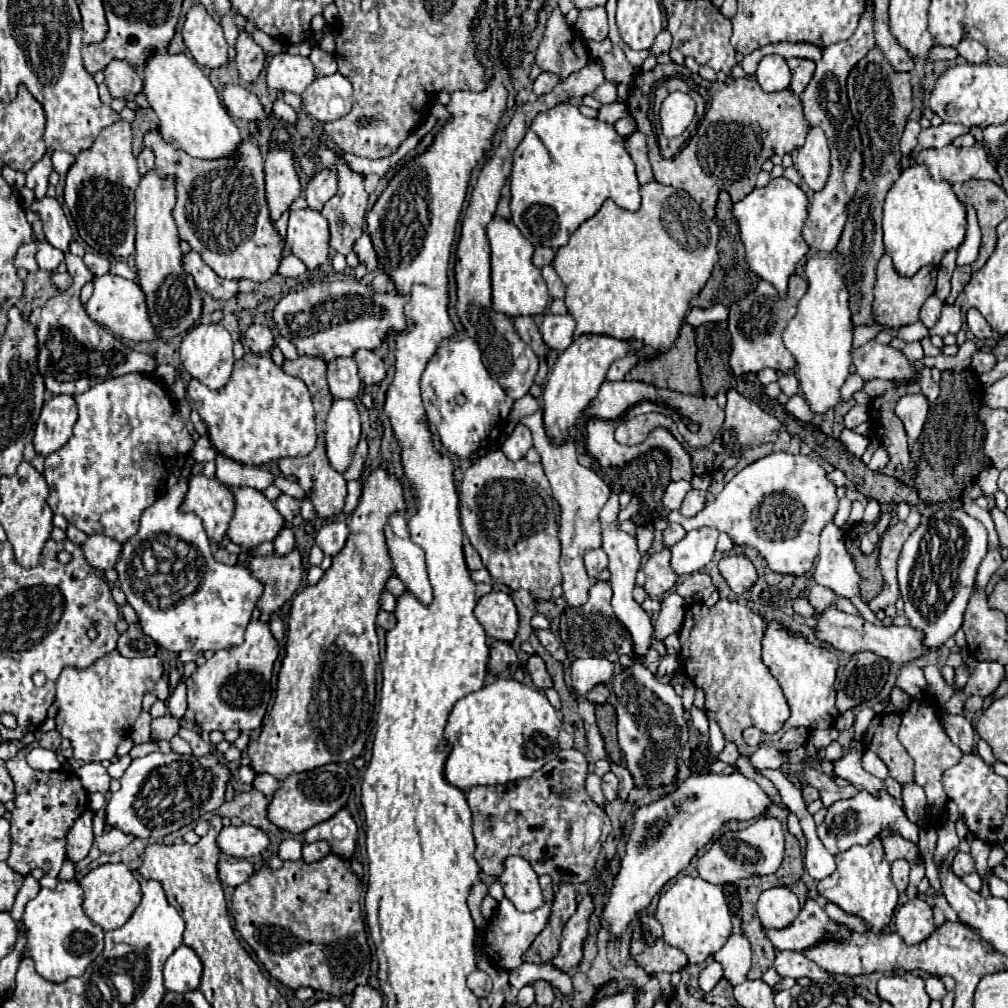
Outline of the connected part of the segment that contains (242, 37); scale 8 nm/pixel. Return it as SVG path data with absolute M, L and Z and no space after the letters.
M239 32L237 38L237 56L235 56L235 64L237 64L237 72L239 78L245 82L253 82L257 80L257 76L261 74L263 66L265 66L265 52L261 46L257 46L253 42L253 38L245 32Z

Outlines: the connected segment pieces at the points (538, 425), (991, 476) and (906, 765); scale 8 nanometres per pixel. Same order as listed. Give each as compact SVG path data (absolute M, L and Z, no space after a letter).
M541 410L521 418L517 424L525 424L533 432L535 450L541 456L541 464L545 470L545 476L549 478L553 498L561 508L561 522L559 522L559 542L561 542L561 574L563 574L563 596L569 606L581 606L587 600L587 592L591 586L591 580L587 578L585 566L583 566L583 554L591 548L601 546L601 530L597 514L605 506L605 502L611 496L609 486L589 468L583 468L577 462L575 446L571 440L567 440L563 446L549 444L549 438L543 430L543 414Z
M985 468L985 470L979 474L979 478L977 478L977 482L979 482L981 490L983 490L983 496L985 496L987 502L989 502L989 508L987 508L989 512L995 508L997 478L999 478L999 470L997 470L997 468Z
M877 714L863 736L863 744L887 764L891 778L899 784L913 784L913 758L901 746L897 726L901 726L899 714Z

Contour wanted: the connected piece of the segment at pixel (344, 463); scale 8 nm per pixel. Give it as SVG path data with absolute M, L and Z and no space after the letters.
M335 400L327 416L327 456L335 470L345 472L361 436L361 418L353 400Z

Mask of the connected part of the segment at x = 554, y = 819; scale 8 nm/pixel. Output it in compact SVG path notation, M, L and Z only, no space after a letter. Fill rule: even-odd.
M561 750L557 758L547 762L541 770L533 772L527 780L517 780L517 782L507 782L505 786L475 786L471 788L467 796L467 804L473 812L473 838L475 838L475 862L479 864L481 872L489 876L499 876L503 872L503 860L507 856L521 856L525 858L533 870L543 876L551 876L555 884L571 882L571 884L581 884L587 882L589 876L593 874L599 850L601 850L601 840L609 836L611 822L603 808L591 802L591 798L585 794L585 778L589 776L589 766L585 756L579 750ZM593 814L601 820L601 838L597 844L591 848L585 844L587 840L587 818Z

